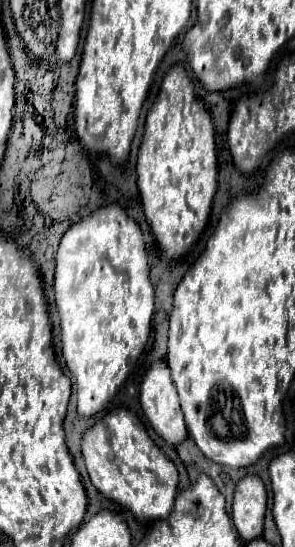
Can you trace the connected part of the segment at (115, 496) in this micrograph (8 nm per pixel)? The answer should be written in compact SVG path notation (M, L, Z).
M126 408L110 410L82 436L82 458L92 484L106 498L128 508L138 520L164 520L174 504L178 470L172 460L154 444L138 416Z

